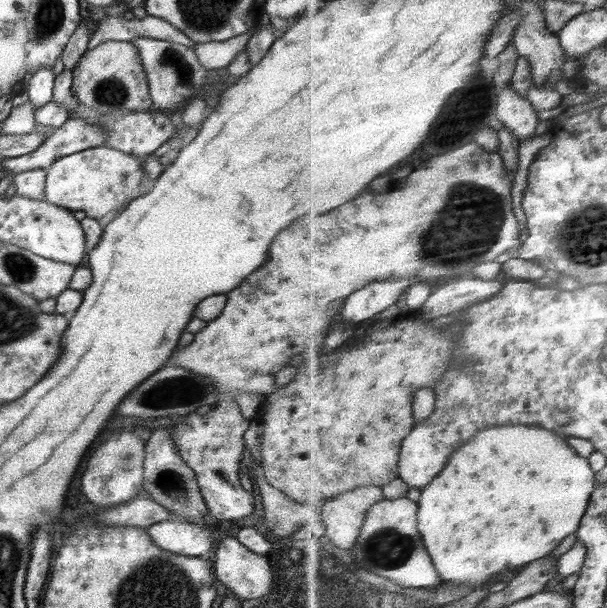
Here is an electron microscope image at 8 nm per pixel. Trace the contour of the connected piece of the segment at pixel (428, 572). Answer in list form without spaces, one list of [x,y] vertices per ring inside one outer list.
[[[408,497],[386,499],[372,507],[363,528],[359,543],[351,555],[358,555],[358,563],[366,565],[378,576],[393,580],[404,588],[433,589],[432,585],[444,584],[434,559],[430,557],[419,530],[419,502]]]

